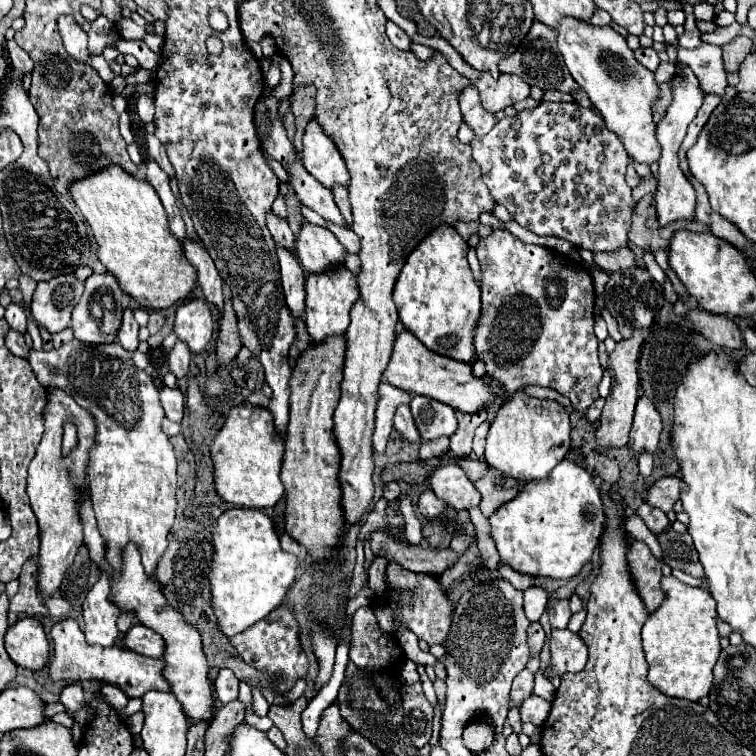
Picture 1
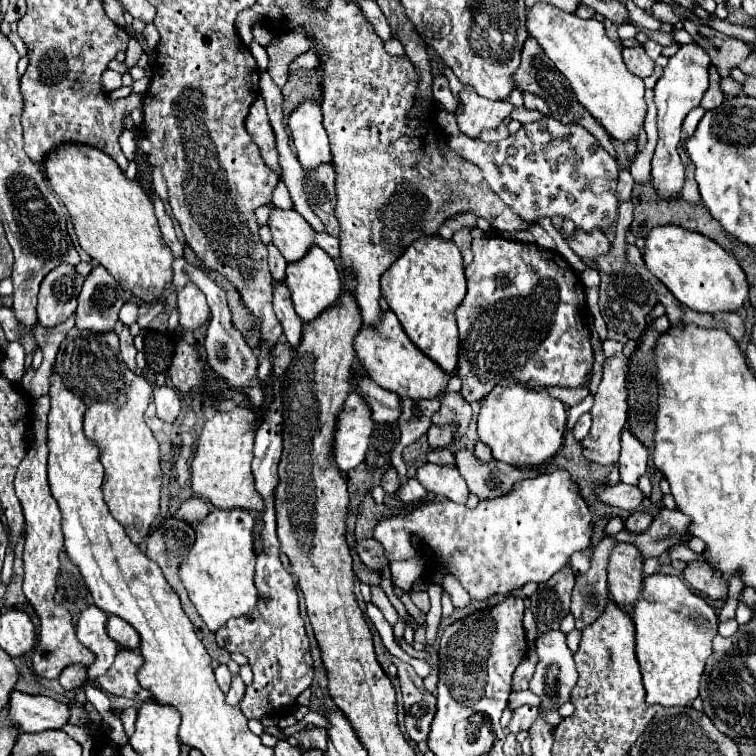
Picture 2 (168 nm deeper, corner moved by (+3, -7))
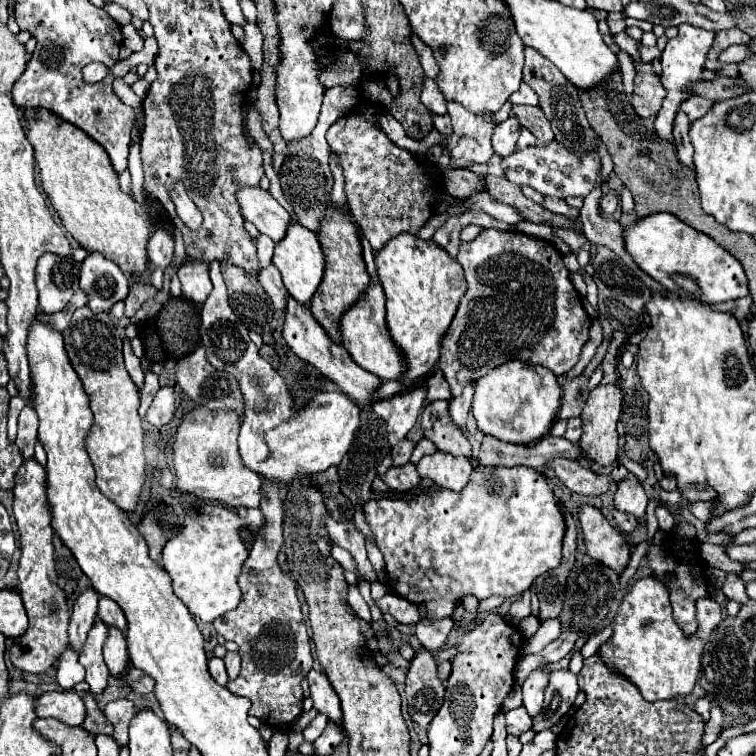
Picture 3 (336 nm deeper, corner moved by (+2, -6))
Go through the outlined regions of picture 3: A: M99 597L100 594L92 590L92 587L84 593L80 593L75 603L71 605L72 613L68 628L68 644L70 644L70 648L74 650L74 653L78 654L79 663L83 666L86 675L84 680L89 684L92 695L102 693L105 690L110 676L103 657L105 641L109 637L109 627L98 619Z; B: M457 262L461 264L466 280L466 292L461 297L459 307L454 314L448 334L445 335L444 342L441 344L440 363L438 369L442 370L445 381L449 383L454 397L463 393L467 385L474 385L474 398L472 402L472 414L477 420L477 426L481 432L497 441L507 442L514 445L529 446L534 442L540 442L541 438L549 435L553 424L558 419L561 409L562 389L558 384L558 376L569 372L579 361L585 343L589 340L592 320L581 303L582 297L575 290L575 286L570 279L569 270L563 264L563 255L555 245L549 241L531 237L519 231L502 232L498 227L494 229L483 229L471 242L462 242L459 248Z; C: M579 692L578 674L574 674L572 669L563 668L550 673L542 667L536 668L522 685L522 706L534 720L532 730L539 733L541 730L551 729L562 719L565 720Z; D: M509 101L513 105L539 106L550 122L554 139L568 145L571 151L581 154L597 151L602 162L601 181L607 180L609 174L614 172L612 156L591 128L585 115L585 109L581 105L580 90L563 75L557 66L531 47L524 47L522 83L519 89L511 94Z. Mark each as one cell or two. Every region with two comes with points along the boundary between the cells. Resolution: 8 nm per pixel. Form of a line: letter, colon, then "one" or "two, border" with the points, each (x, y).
A: two, border (98, 619), (88, 630), (80, 655)
B: two, border (557, 377), (546, 368), (528, 365), (518, 359), (512, 359), (491, 369), (473, 384)
C: two, border (550, 673), (543, 691), (543, 711), (535, 720)
D: two, border (522, 83), (526, 83), (536, 94), (538, 105)

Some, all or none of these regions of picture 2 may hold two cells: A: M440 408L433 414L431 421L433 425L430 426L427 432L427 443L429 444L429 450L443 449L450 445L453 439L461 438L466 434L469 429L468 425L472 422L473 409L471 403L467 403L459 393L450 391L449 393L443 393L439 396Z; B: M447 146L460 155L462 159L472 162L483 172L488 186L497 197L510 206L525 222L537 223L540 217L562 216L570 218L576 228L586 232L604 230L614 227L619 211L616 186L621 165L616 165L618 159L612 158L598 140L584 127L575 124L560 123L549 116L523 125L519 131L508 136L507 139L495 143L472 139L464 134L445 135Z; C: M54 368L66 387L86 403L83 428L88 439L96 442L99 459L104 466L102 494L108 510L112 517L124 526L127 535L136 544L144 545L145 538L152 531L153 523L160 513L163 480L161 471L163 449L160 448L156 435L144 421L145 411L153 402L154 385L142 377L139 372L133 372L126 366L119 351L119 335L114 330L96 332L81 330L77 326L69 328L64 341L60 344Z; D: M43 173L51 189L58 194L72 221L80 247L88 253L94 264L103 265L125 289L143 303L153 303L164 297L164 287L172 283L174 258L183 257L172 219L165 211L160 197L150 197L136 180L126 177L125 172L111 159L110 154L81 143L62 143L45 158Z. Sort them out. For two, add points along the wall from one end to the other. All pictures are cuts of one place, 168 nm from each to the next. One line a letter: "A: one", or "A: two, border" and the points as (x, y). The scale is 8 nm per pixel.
A: two, border (433, 424), (453, 424), (456, 427), (453, 435), (454, 438)
B: one
C: one
D: two, border (152, 197), (152, 205), (160, 237), (174, 257)

